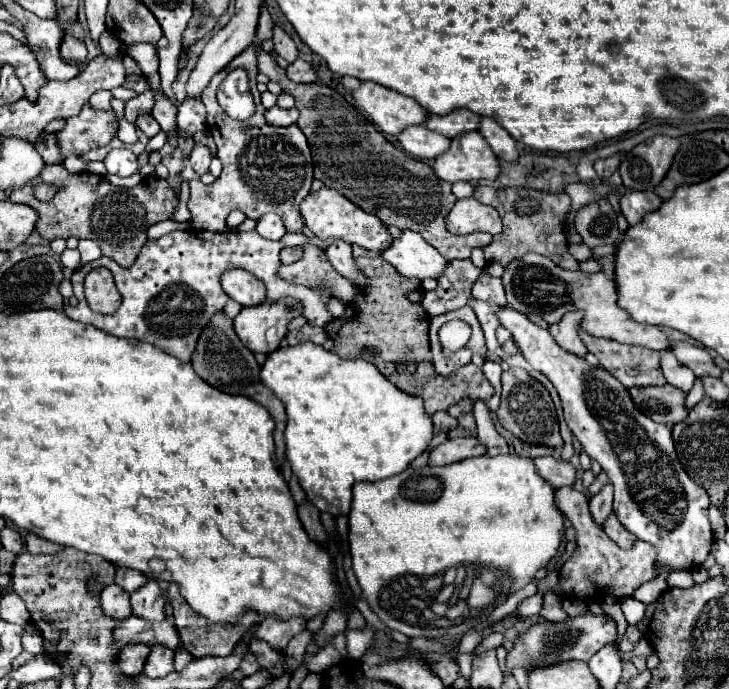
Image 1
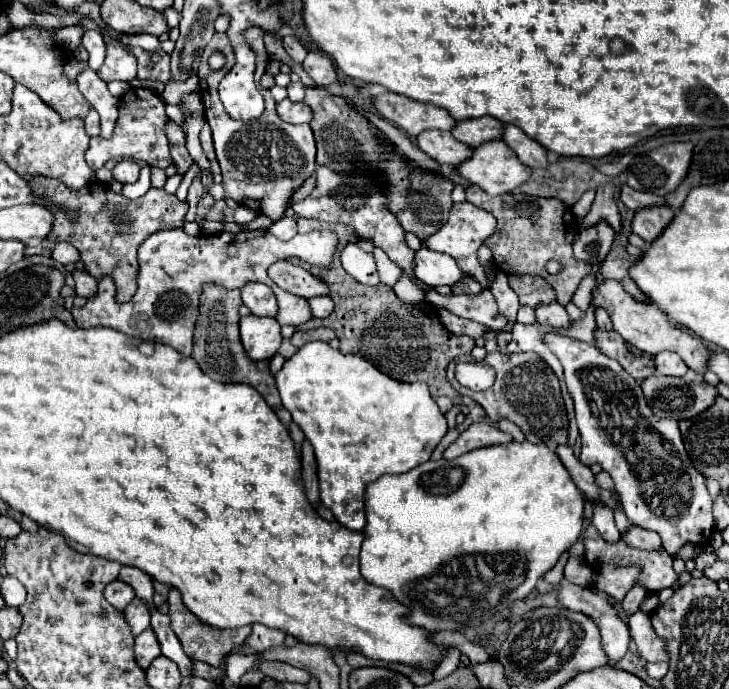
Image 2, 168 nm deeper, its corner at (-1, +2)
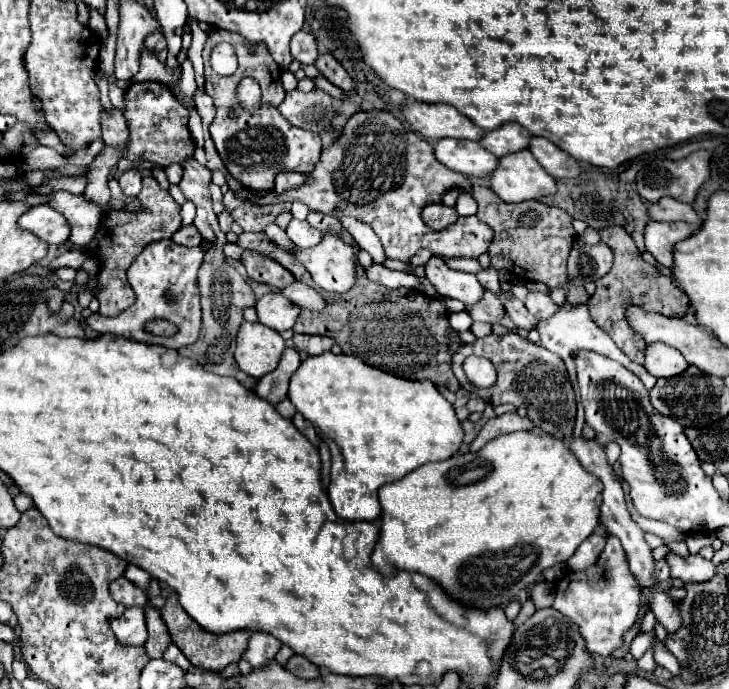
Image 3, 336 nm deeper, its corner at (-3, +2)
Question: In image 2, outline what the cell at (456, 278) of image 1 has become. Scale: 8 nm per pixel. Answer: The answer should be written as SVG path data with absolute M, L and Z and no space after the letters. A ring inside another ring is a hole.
M464 274L462 282L458 282L458 286L452 286L454 294L478 294L482 290L482 286L476 282L476 278L470 278L470 274Z

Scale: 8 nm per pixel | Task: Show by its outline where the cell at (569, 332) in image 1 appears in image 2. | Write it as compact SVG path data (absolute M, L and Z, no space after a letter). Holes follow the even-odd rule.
M558 302L546 304L546 306L538 306L536 308L536 320L538 320L538 324L550 326L554 330L564 330L566 326L572 326L572 320L570 320L566 308L560 306Z

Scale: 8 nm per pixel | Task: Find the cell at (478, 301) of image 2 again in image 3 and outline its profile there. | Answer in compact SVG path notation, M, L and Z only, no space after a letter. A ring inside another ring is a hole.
M488 266L486 270L480 270L476 276L478 276L478 280L482 282L482 286L484 286L486 290L492 290L496 296L502 294L500 282L498 282L498 270L494 270L492 266Z

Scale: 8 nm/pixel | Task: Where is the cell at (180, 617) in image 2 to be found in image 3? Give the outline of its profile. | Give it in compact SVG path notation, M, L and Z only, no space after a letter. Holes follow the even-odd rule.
M174 592L166 598L166 604L164 604L164 608L160 610L160 614L162 614L162 620L164 620L166 626L168 626L168 632L170 632L170 636L172 636L172 642L182 650L182 654L184 654L194 666L198 666L198 668L202 668L202 670L222 672L228 664L240 662L244 650L248 648L250 632L238 630L238 632L228 632L228 634L218 634L218 636L206 632L204 628L200 628L200 626L184 612L184 608L178 604L178 596L176 596Z

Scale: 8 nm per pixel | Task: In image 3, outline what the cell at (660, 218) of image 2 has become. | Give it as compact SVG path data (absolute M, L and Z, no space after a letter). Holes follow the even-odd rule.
M650 222L646 226L646 250L666 268L672 268L672 250L676 242L690 238L696 232L696 226L686 222Z

